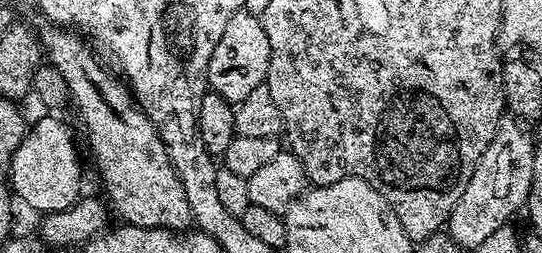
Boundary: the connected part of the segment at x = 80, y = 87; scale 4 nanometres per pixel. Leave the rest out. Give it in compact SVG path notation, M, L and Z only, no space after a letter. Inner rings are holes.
M46 25L40 31L40 42L48 63L58 69L67 82L73 106L78 106L98 175L106 186L105 198L112 207L114 202L115 209L127 224L185 232L192 220L184 185L180 185L180 177L168 157L164 141L160 141L160 133L134 102L130 88L117 74L109 75L102 68L101 61L90 52L91 44L81 34L57 25Z

